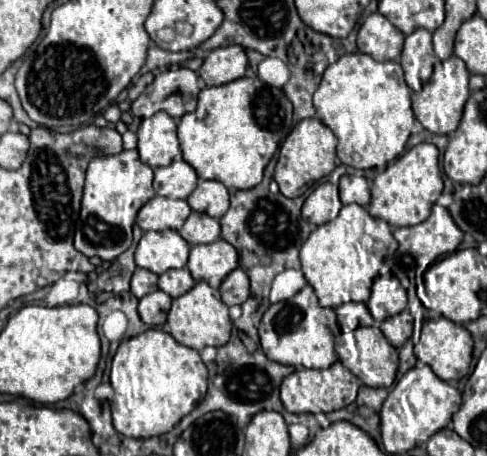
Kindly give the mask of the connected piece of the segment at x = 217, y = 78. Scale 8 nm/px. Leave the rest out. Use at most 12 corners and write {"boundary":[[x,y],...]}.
{"boundary":[[240,45],[210,51],[198,75],[206,85],[244,77],[246,51]]}

